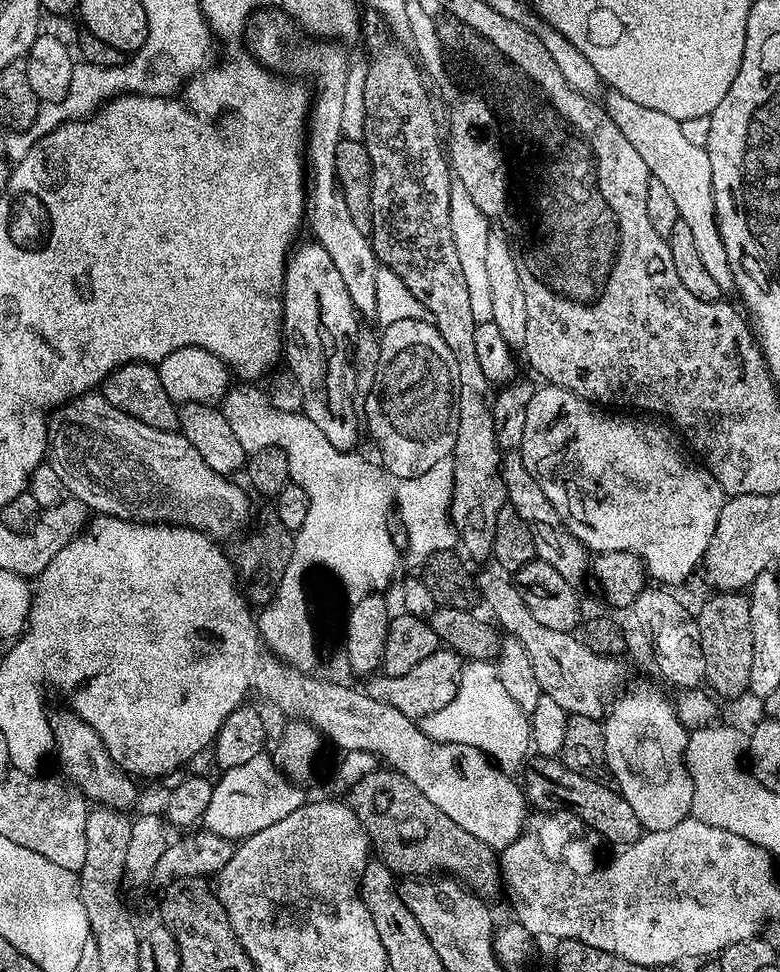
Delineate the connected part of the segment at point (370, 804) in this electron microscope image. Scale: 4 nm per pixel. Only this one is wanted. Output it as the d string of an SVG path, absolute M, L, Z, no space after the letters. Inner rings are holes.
M387 766L377 767L375 771L368 772L355 785L347 789L346 802L354 810L354 814L362 822L362 826L368 831L368 838L375 855L383 860L384 864L391 868L393 873L404 878L428 878L433 874L451 874L461 884L472 889L477 896L489 898L488 896L501 895L502 873L498 859L497 849L486 846L474 834L466 834L462 826L458 826L451 818L446 818L410 778L406 778L401 772L393 772Z

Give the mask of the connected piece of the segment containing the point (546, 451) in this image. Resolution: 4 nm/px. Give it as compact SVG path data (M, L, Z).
M540 386L530 398L530 407L526 409L526 434L522 434L522 442L518 451L522 462L526 462L526 470L530 470L530 474L534 474L534 482L538 482L538 486L542 486L542 494L546 494L546 498L550 498L554 510L558 510L560 521L567 526L570 534L574 534L584 544L589 553L595 554L610 550L633 552L635 556L644 561L647 575L651 579L652 576L656 579L653 581L664 586L673 586L672 584L682 583L695 568L697 571L701 567L706 554L706 546L710 546L710 538L718 526L718 514L722 514L726 494L699 459L691 460L684 453L685 445L682 443L681 437L667 423L656 418L628 415L636 414L613 414L603 407L592 404L589 400L581 400L579 396L574 395L573 392L567 392L564 388Z

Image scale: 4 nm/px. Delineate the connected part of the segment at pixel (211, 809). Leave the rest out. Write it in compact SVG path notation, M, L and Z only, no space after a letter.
M262 751L258 758L250 758L250 762L243 766L226 768L219 773L220 781L217 779L213 783L210 806L206 806L202 817L205 829L233 842L247 840L249 836L258 834L258 830L282 822L286 814L294 814L294 810L306 803L306 796L300 789L303 787L289 779L280 764L268 755L267 751Z

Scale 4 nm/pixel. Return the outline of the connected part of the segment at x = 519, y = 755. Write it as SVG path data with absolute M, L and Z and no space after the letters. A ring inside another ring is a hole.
M468 660L461 667L454 698L450 698L442 710L434 710L434 714L423 717L422 727L431 740L443 744L454 742L474 746L497 768L509 774L519 773L529 759L528 750L530 752L532 739L529 715L506 694L506 689L499 680L497 665L487 660Z

